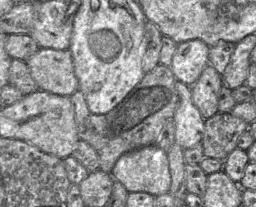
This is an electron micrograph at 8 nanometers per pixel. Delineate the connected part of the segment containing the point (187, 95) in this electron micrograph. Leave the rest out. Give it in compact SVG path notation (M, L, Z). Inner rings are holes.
M178 80L175 87L178 93L178 105L173 117L175 143L189 149L201 144L205 119L192 101L191 87Z

